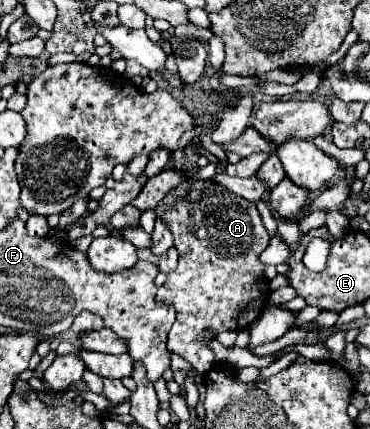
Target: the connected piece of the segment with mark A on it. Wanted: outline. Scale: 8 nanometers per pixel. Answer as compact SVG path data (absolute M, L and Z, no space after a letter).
M190 178L192 192L178 200L170 210L162 214L164 224L170 228L174 246L180 252L180 260L174 272L168 274L168 280L158 290L158 300L172 304L176 308L176 322L168 334L168 350L186 358L198 374L206 374L214 366L214 354L206 346L206 338L202 336L204 330L224 332L224 330L242 330L250 326L262 312L266 298L270 294L268 282L264 280L264 266L260 264L258 256L268 246L270 236L264 230L264 224L258 216L256 204L228 192L228 188L220 188L214 180L198 180Z

